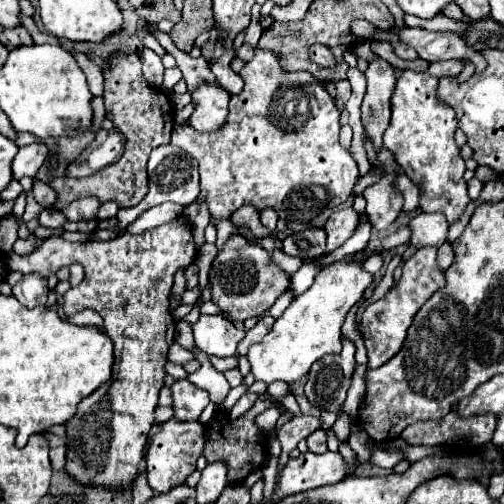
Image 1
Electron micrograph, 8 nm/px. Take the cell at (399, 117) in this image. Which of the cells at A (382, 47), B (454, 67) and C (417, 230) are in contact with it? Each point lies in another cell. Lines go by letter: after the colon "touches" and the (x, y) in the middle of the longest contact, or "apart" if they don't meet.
A: touches (412, 69)
B: touches (431, 75)
C: touches (437, 213)

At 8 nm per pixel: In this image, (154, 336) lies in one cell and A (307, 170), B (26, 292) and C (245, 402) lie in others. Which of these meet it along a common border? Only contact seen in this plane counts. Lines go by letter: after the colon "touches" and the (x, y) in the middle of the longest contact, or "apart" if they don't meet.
A: touches (186, 217)
B: touches (36, 274)
C: apart

